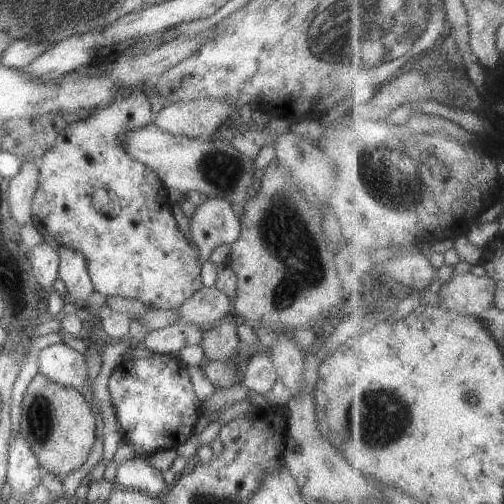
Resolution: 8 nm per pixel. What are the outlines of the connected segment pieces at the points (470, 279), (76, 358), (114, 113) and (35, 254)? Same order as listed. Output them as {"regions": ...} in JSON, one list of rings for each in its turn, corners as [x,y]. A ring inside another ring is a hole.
{"regions":[[[[472,273],[456,274],[446,284],[438,290],[442,305],[451,309],[457,309],[471,315],[481,315],[484,310],[497,304],[496,290],[498,290],[498,281],[486,275],[478,277]]],[[[65,343],[50,345],[39,354],[39,372],[64,386],[81,389],[89,382],[85,355]]],[[[134,89],[128,98],[64,128],[56,136],[52,148],[36,161],[40,180],[32,198],[32,216],[42,220],[44,228],[61,246],[68,246],[86,258],[96,292],[106,297],[138,300],[152,309],[168,310],[178,308],[205,286],[202,284],[200,250],[180,230],[172,212],[173,203],[160,176],[124,150],[124,136],[150,122],[153,120],[148,96]]],[[[39,242],[32,248],[29,248],[30,262],[32,262],[32,270],[38,284],[42,286],[42,290],[50,292],[54,286],[54,280],[59,278],[59,254],[46,242]]]]}

